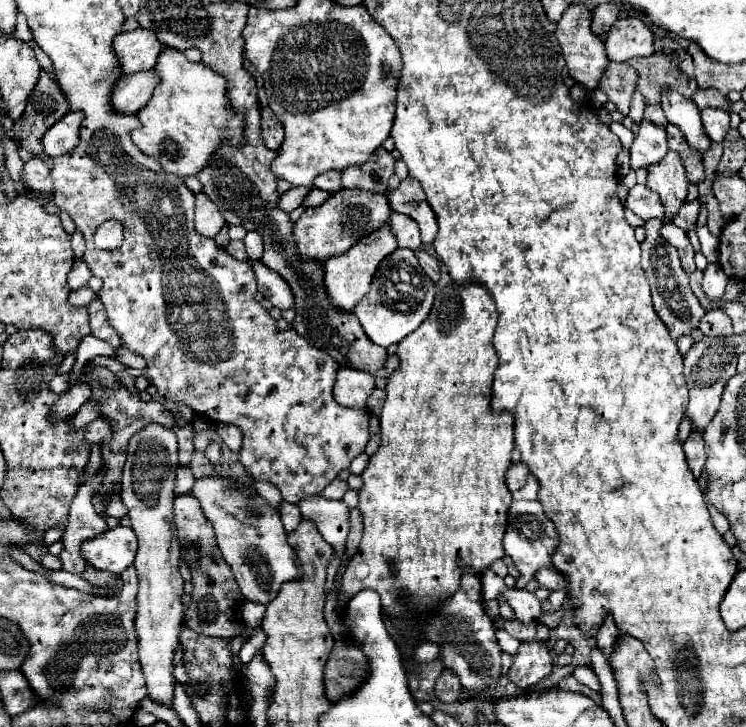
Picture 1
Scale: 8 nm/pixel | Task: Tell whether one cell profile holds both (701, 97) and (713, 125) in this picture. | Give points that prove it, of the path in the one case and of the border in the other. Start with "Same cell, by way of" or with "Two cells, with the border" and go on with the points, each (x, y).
Two cells, with the border (701, 110), (707, 108), (716, 108), (723, 109), (729, 112)

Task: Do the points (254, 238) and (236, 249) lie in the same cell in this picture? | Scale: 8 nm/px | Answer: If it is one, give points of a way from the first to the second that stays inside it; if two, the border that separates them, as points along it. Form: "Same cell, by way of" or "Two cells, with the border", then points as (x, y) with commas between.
Two cells, with the border (243, 240), (249, 260)

